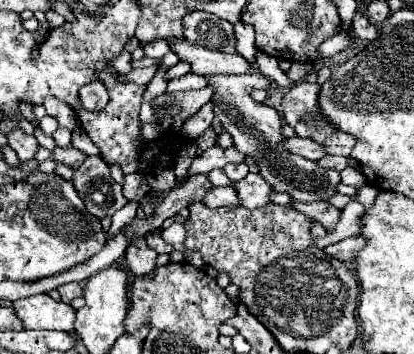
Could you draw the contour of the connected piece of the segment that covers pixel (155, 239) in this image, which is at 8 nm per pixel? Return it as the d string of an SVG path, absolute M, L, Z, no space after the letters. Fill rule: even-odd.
M156 231L156 233L150 233L150 235L146 235L144 237L146 239L146 243L156 251L156 253L170 253L174 247L172 245L168 245L164 239L162 239L162 235L160 235L160 231Z

